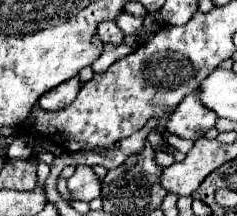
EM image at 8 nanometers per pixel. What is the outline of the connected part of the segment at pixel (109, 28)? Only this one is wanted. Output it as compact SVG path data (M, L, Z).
M102 22L98 26L98 34L100 34L100 40L106 42L106 44L122 44L124 42L124 34L122 30L116 26L116 22Z

